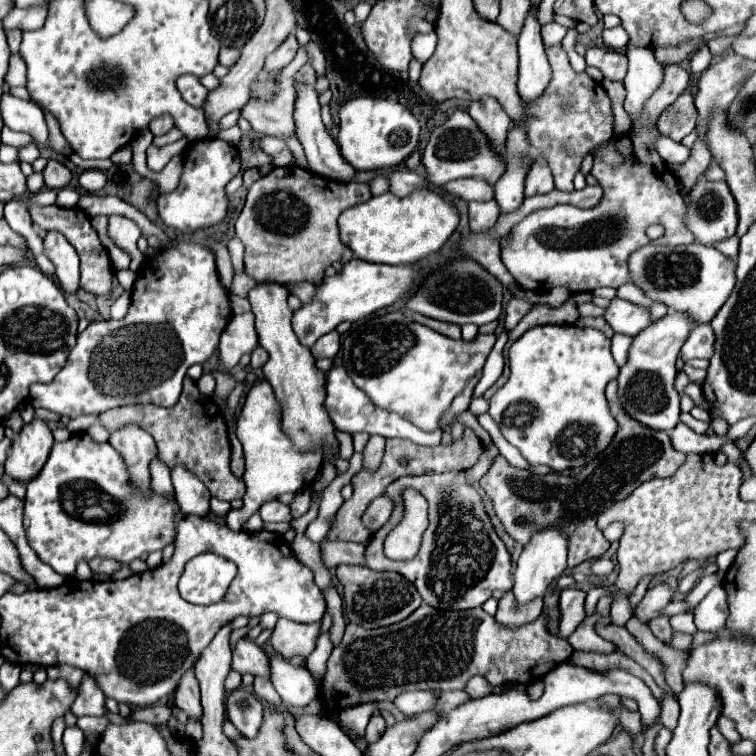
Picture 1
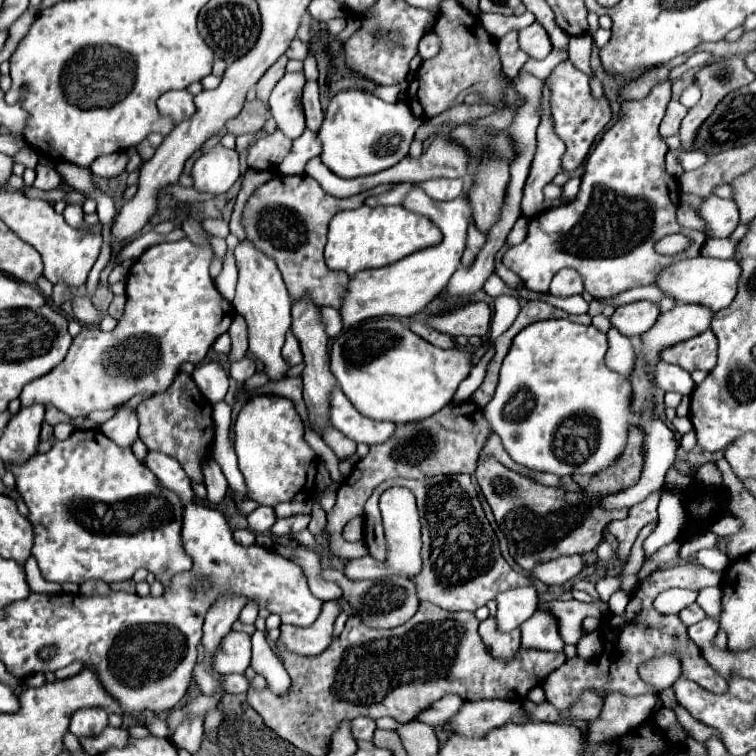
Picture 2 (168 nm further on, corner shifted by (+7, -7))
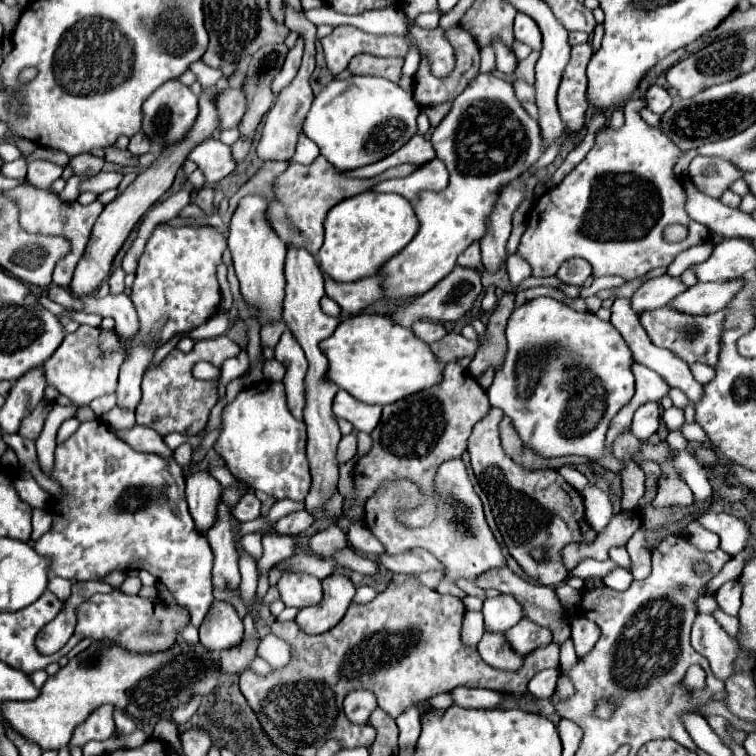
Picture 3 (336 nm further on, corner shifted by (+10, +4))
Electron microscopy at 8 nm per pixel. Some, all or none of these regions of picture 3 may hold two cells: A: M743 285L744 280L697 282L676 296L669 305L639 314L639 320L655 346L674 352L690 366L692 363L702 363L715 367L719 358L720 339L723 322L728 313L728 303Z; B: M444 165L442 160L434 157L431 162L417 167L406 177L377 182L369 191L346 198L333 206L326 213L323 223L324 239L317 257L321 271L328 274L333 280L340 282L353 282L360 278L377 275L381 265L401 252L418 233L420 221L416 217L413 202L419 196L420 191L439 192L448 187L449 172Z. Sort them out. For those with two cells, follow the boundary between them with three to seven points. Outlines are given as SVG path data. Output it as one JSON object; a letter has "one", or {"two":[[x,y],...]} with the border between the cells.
{"A":{"two":[[668,305],[689,314],[706,314],[713,313],[719,309],[726,309]]},"B":{"two":[[370,190],[376,192],[395,192],[412,203]]}}

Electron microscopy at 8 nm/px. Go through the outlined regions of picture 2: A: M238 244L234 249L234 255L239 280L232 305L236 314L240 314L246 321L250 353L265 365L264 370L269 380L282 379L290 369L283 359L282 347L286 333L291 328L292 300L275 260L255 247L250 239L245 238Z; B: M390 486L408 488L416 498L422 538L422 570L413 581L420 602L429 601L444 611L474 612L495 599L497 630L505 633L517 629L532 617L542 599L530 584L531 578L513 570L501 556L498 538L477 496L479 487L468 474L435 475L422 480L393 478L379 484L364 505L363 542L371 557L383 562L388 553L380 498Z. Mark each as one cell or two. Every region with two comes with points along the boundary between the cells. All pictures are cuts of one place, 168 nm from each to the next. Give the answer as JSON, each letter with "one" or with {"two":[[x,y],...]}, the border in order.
{"A":"one","B":{"two":[[530,585],[501,591],[496,598]]}}

